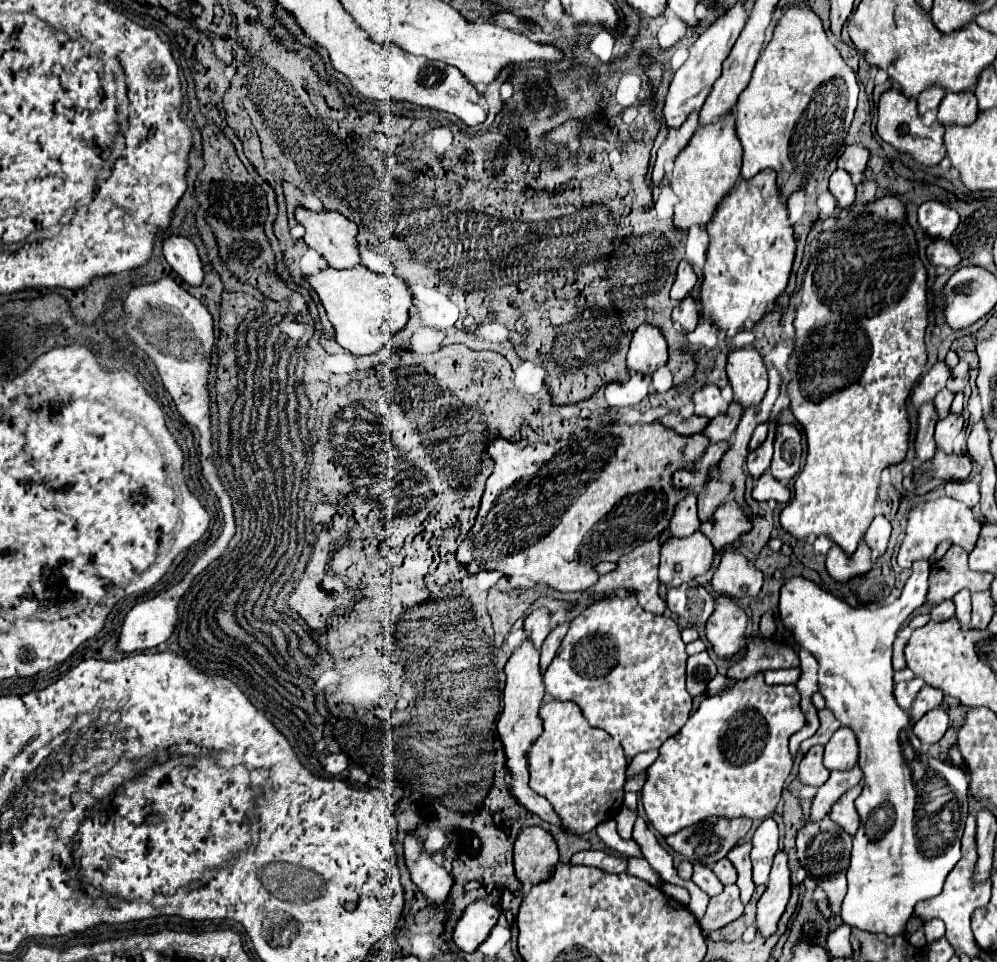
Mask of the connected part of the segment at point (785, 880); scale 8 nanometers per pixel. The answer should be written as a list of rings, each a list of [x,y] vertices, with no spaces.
[[[780,849],[774,857],[770,883],[764,891],[764,895],[758,901],[758,917],[756,925],[760,929],[760,935],[772,935],[776,931],[776,925],[788,905],[790,899],[790,867],[788,867],[788,853]]]

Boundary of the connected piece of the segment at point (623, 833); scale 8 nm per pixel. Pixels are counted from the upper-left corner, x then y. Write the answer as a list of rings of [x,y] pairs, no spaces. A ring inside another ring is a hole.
[[[626,805],[620,809],[620,813],[616,815],[616,823],[618,823],[618,833],[622,839],[630,839],[632,837],[632,827],[634,827],[634,821],[636,821],[638,813],[628,809]]]

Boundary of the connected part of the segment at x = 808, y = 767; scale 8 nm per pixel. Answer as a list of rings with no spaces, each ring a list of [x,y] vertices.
[[[816,745],[802,759],[802,763],[800,763],[800,781],[804,785],[820,787],[820,785],[824,785],[828,781],[830,771],[824,767],[822,755],[824,755],[824,745]]]

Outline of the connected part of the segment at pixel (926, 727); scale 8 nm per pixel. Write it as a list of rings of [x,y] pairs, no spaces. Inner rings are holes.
[[[942,705],[932,709],[920,721],[914,723],[914,733],[918,735],[918,739],[922,743],[930,743],[930,745],[940,741],[944,737],[946,729],[948,729],[948,711]]]

